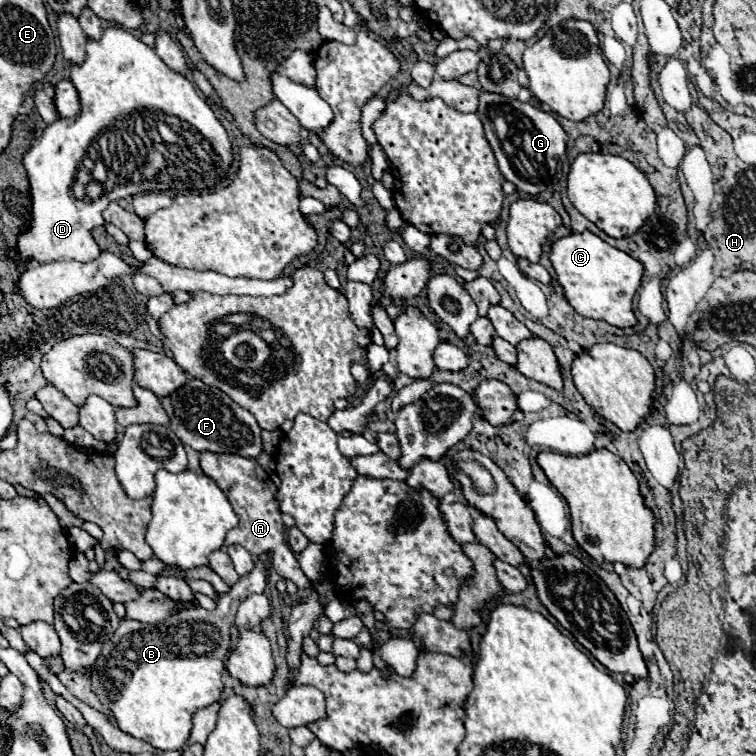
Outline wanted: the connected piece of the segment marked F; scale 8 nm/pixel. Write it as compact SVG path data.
M198 379L188 381L180 391L162 399L162 407L172 419L170 429L178 435L184 445L190 445L196 451L214 451L214 453L234 453L242 457L256 459L262 453L260 427L254 415L224 395L220 389L208 387Z

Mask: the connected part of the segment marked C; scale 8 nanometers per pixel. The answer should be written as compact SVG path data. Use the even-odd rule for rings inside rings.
M590 231L572 233L568 237L558 239L552 245L550 255L558 281L564 287L564 295L568 303L584 317L602 319L614 327L634 327L638 323L632 301L640 287L644 267L640 261L630 257L628 253L608 245L600 237Z

